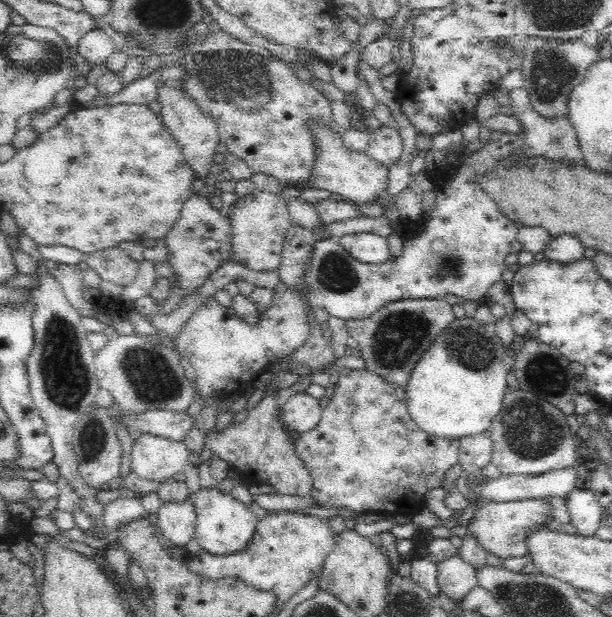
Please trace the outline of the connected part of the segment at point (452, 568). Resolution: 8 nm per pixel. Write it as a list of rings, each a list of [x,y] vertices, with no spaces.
[[[459,554],[437,563],[437,585],[440,592],[453,601],[459,601],[478,585],[475,569]]]

